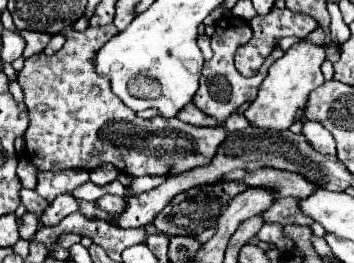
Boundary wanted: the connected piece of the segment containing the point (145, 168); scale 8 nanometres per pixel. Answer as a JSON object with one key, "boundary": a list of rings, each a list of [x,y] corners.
{"boundary":[[[113,24],[99,28],[89,26],[85,32],[65,28],[63,34],[67,42],[57,54],[33,54],[25,60],[17,76],[31,118],[23,136],[25,152],[37,170],[59,172],[113,164],[129,176],[175,176],[207,166],[211,158],[215,158],[217,148],[227,136],[221,126],[195,128],[177,118],[137,118],[135,112],[113,94],[107,78],[95,74],[95,54],[107,40],[119,34]]]}

